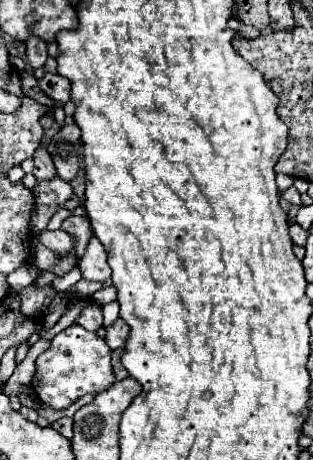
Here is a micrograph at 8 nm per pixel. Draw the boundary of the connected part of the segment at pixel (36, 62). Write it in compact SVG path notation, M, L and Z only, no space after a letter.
M32 36L28 42L26 42L26 58L28 58L28 64L32 68L42 68L46 64L46 58L48 58L48 52L46 52L46 42Z

